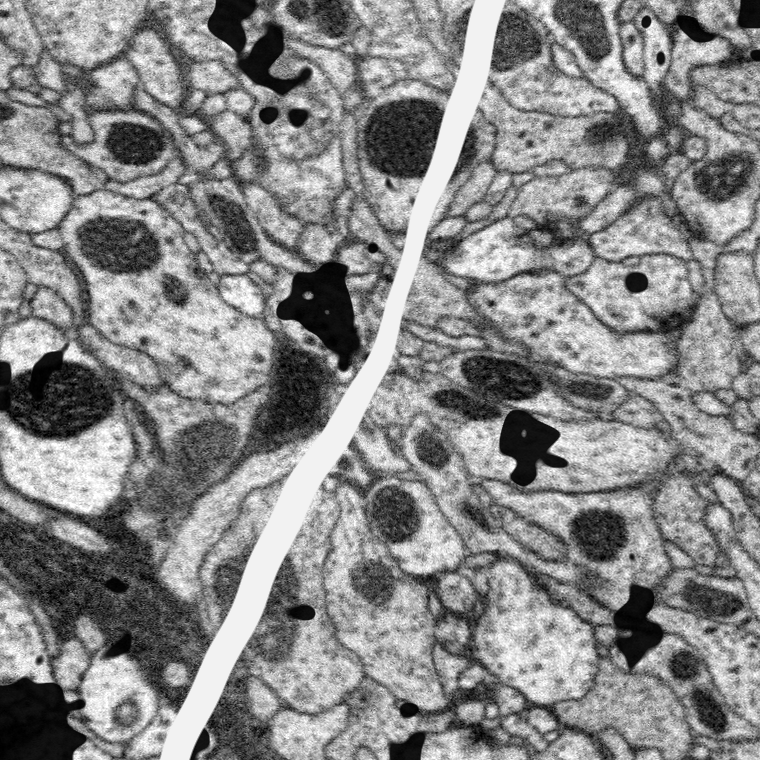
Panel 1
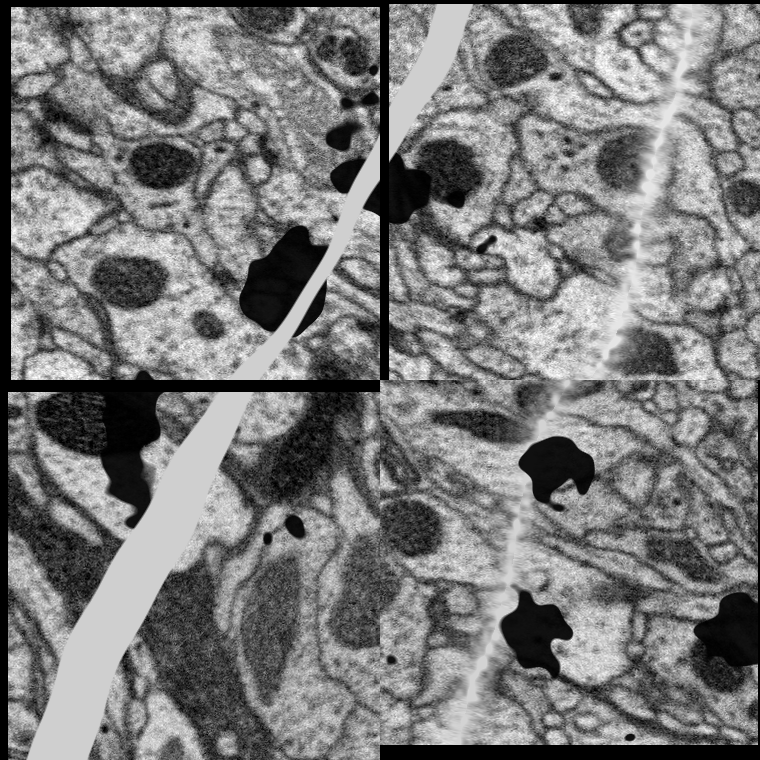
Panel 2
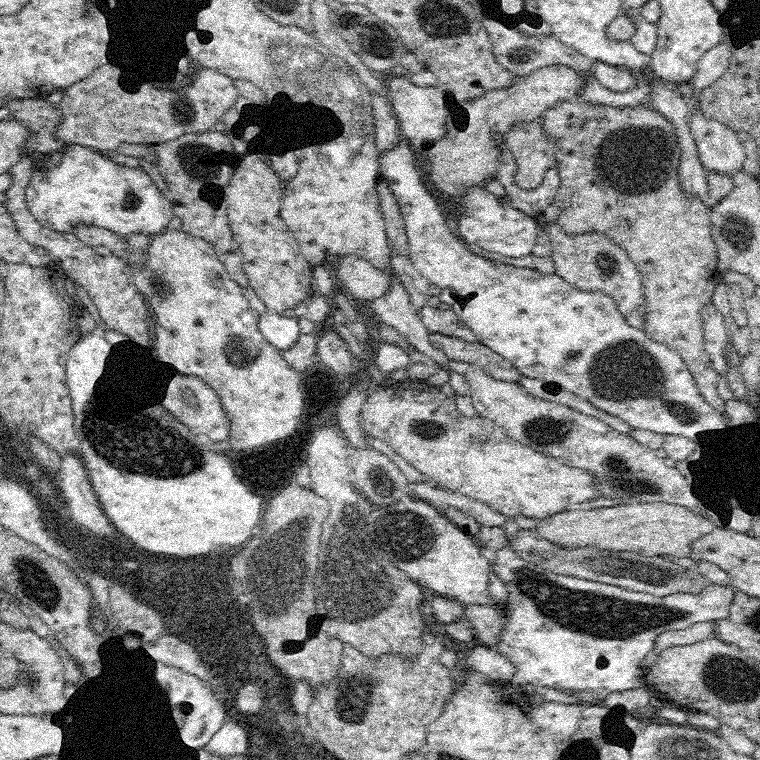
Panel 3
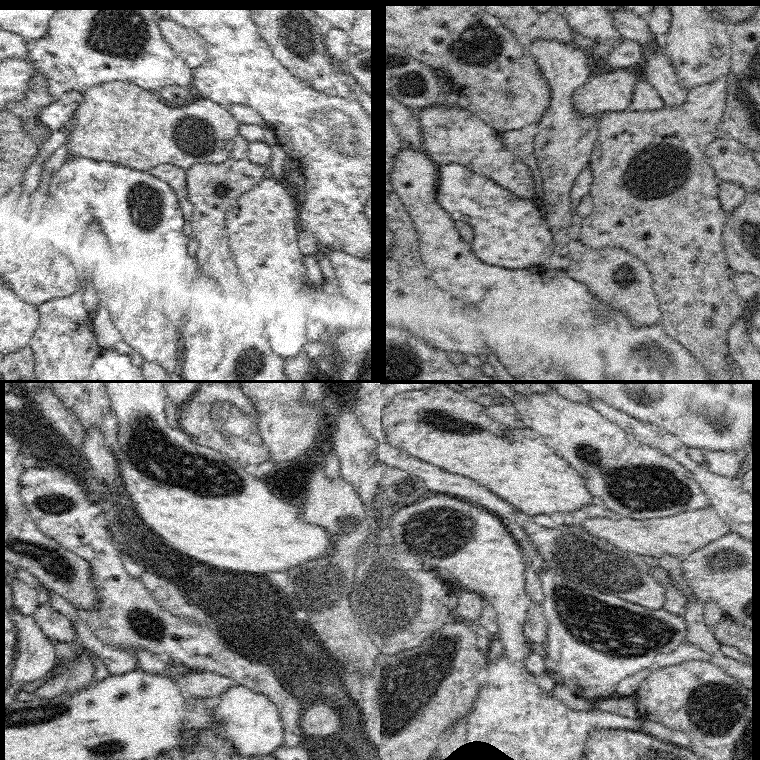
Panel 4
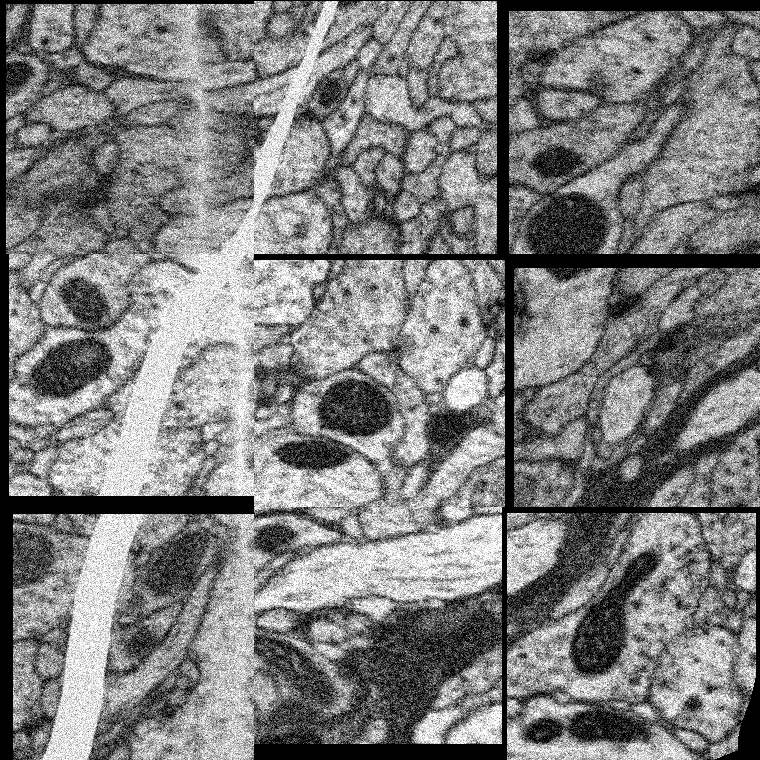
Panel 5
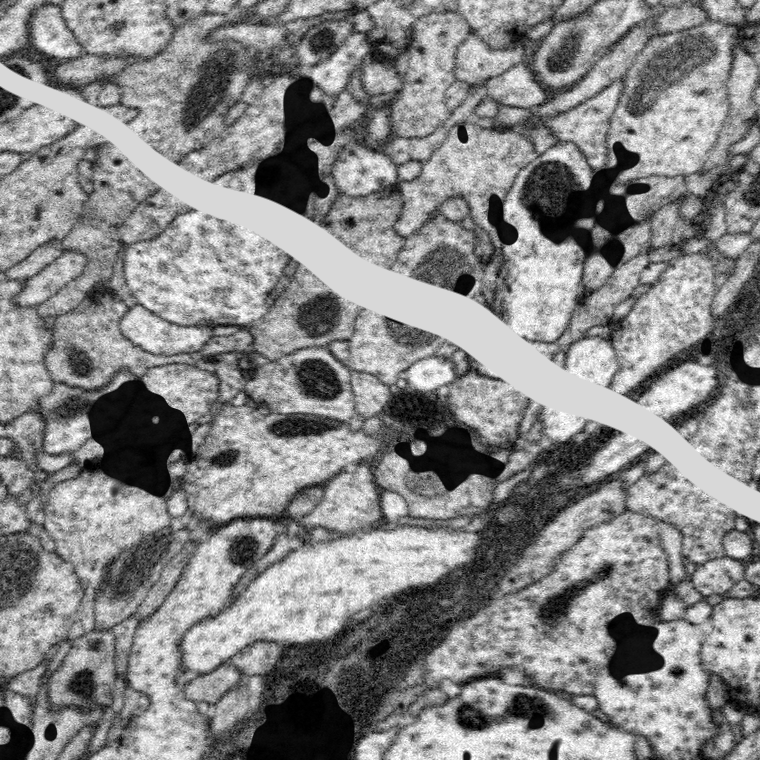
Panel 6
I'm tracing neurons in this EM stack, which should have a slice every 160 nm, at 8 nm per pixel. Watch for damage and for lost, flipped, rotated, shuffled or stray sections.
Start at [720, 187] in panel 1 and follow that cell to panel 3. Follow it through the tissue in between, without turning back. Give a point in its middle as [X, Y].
[742, 228]

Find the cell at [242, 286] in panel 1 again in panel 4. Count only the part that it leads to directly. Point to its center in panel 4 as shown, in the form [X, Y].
[287, 336]

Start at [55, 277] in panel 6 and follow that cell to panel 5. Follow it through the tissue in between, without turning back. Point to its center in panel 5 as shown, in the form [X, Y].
[13, 257]

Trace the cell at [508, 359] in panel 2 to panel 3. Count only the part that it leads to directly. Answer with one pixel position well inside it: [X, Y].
[483, 358]

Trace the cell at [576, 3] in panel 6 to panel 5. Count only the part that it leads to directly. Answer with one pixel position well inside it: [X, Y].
[622, 68]

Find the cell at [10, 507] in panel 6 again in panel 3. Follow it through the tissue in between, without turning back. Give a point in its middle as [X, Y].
[653, 529]

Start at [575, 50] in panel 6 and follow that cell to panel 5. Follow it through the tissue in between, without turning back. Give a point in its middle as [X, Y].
[563, 106]

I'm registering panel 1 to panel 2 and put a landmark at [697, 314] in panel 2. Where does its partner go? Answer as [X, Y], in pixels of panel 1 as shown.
[675, 318]

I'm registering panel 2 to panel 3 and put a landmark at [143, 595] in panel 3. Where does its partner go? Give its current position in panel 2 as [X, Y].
[171, 624]

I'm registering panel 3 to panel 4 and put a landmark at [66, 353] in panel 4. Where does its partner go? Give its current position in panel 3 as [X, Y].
[62, 337]

